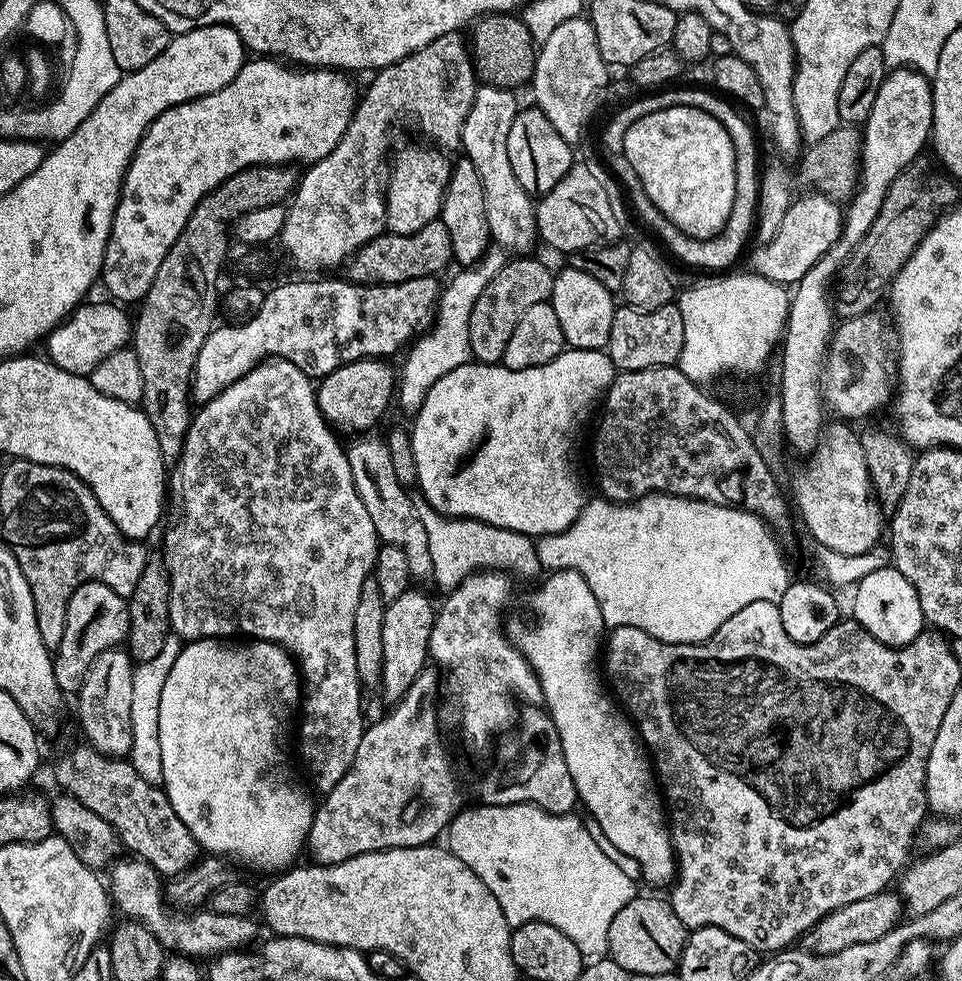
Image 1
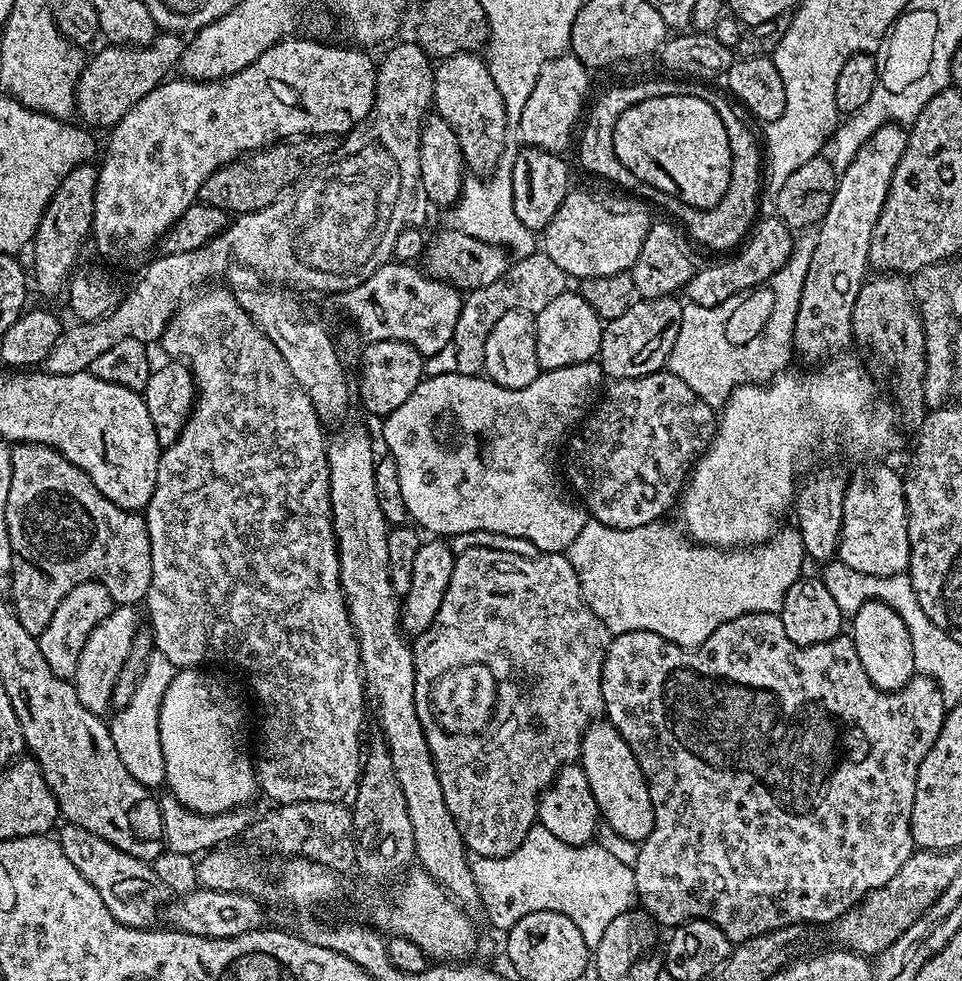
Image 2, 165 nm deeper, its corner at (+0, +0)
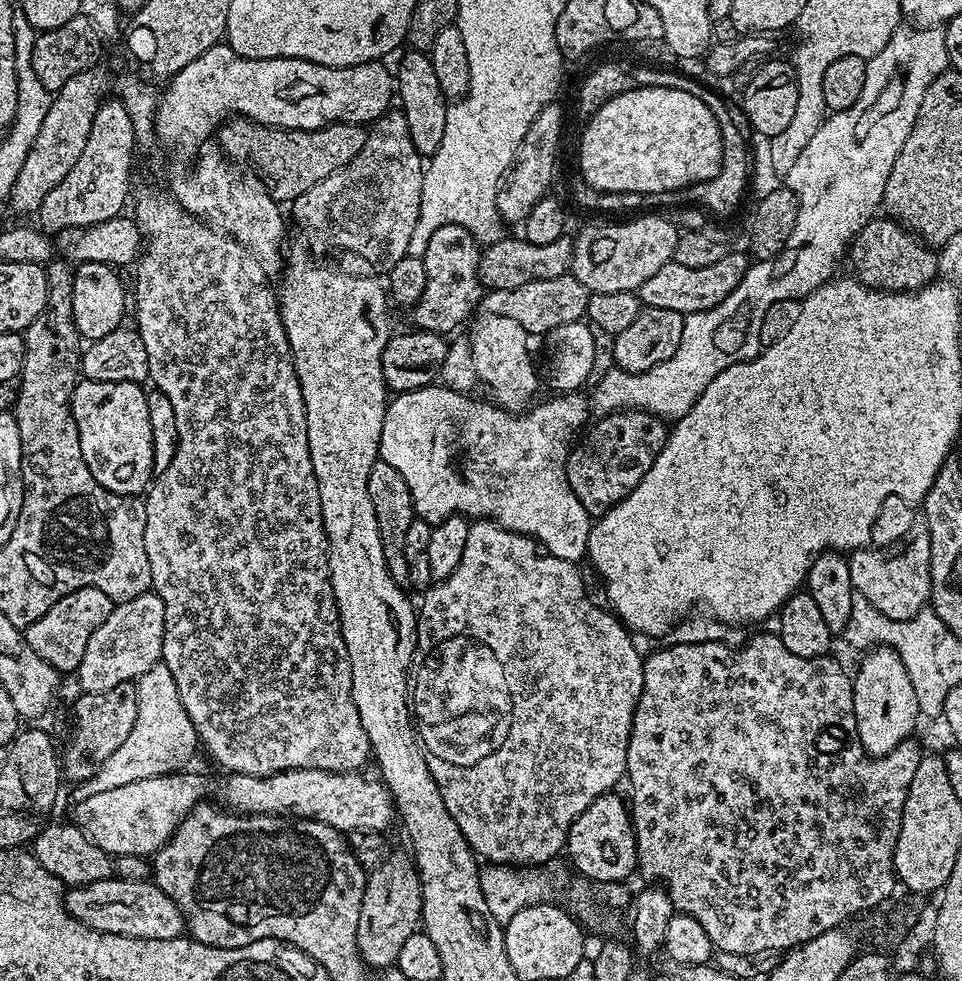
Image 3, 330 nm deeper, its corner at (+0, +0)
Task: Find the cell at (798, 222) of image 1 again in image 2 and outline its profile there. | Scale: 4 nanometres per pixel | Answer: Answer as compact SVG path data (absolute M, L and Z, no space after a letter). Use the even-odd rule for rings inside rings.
M768 214L765 220L757 219L739 250L733 251L727 258L717 259L720 260L717 264L712 264L709 268L701 267L694 273L686 289L687 299L698 306L713 308L726 302L726 298L747 294L753 288L768 283L774 273L786 266L793 247L793 229L787 228L775 214Z

